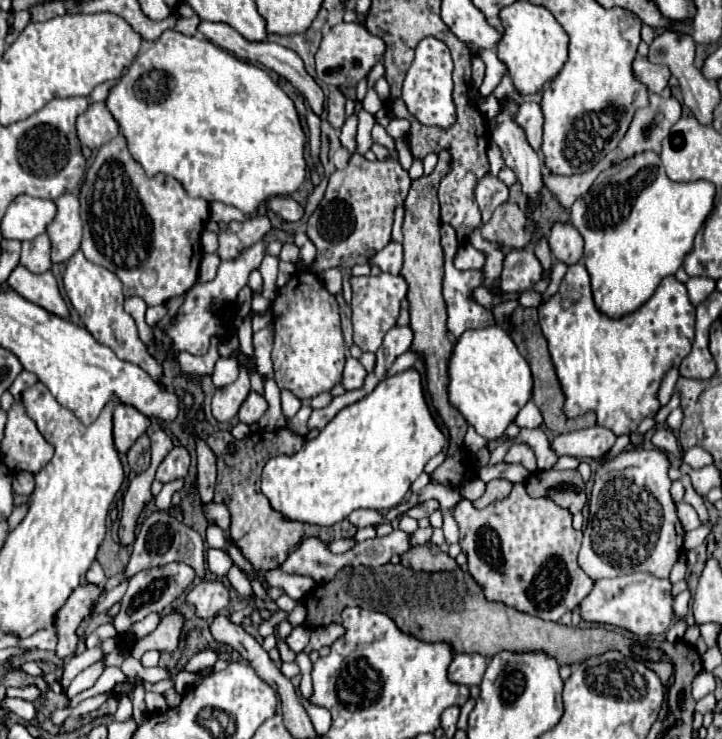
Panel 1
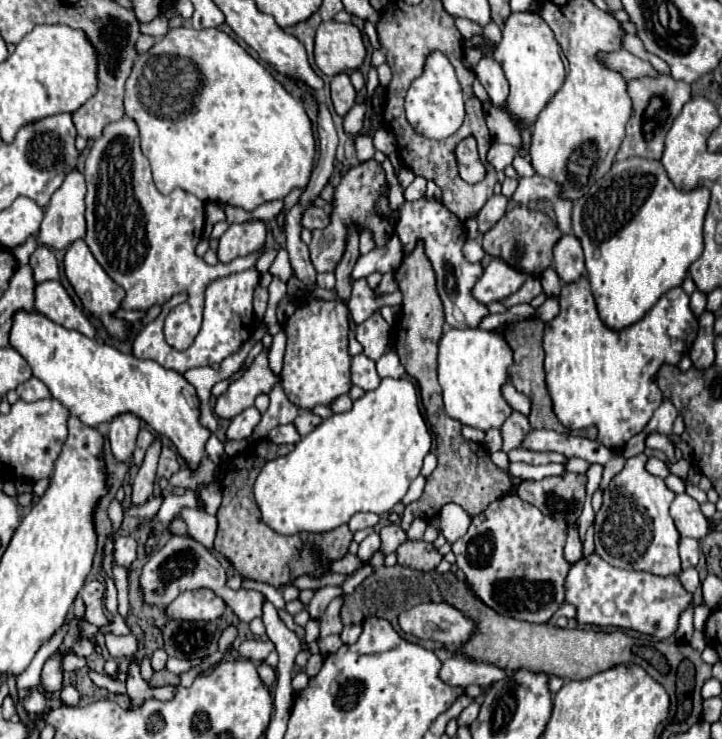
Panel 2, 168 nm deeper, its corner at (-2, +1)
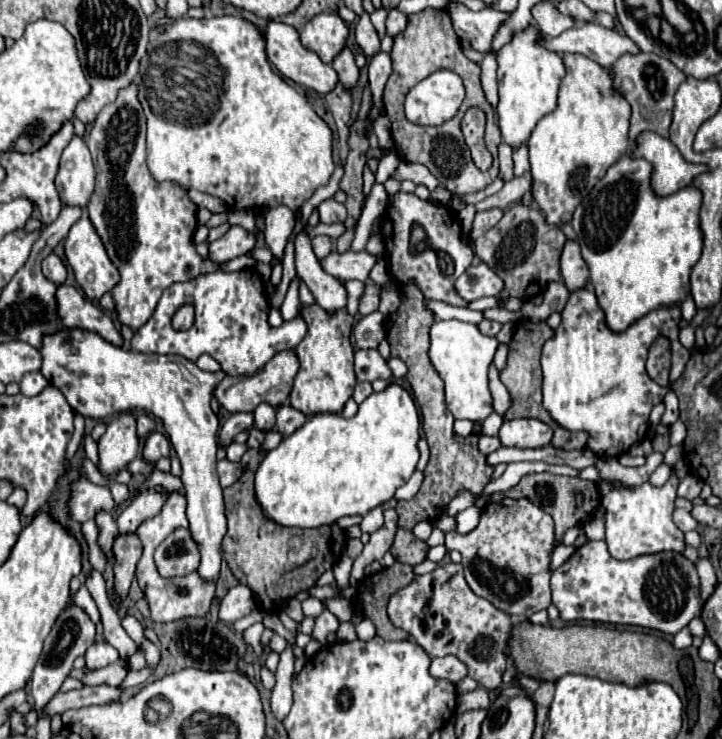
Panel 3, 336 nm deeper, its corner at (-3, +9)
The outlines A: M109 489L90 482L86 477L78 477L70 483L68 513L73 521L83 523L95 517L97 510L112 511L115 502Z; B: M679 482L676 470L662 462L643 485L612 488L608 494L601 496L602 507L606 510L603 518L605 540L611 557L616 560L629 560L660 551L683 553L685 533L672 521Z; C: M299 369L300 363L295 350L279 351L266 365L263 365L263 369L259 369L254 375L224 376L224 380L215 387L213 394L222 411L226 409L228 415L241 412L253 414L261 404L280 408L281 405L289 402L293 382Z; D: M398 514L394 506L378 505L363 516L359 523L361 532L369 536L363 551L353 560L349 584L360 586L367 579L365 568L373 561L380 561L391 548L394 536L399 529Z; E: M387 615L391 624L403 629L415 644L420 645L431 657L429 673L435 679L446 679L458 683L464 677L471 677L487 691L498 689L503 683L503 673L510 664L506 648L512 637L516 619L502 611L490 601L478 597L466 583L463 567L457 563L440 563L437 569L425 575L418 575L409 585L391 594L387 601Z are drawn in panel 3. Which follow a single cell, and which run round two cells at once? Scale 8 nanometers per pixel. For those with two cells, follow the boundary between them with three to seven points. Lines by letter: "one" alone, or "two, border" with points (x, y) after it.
A: one
B: two, border (673, 468), (668, 480), (661, 485), (653, 486), (648, 482)
C: one
D: two, border (386, 506), (383, 510), (382, 524), (368, 535)
E: two, border (431, 658), (433, 656), (453, 654), (465, 665), (467, 675)

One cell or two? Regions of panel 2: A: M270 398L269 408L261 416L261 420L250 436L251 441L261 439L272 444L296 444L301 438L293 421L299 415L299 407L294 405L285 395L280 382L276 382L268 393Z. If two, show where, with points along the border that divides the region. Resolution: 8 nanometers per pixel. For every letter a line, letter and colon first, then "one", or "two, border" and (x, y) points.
A: two, border (292, 423), (277, 425), (267, 435), (267, 439)

